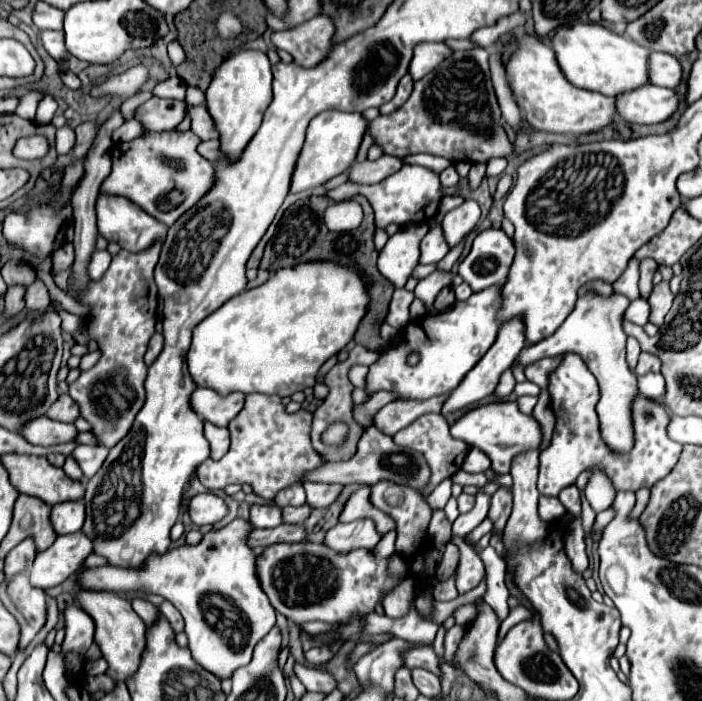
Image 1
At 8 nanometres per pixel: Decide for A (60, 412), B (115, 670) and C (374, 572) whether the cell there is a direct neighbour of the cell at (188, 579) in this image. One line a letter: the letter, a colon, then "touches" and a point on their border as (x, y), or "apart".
A: apart
B: touches (104, 590)
C: touches (262, 588)

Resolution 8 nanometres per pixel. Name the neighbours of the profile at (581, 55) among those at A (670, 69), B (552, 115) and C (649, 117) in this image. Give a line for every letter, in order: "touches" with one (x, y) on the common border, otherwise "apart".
A: touches (647, 67)
B: touches (571, 82)
C: touches (631, 89)

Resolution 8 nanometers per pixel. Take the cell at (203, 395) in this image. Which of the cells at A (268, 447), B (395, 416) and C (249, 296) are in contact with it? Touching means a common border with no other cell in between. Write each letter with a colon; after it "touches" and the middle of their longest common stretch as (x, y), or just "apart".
A: touches (239, 412)
B: apart
C: touches (220, 393)

